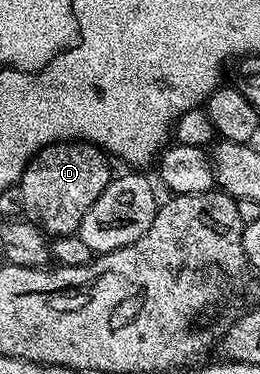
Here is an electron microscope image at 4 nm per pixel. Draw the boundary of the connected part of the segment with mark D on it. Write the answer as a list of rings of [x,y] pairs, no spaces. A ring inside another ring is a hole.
[[[69,141],[43,147],[24,170],[18,184],[21,200],[24,203],[23,214],[49,237],[77,234],[82,225],[82,219],[86,217],[86,213],[90,213],[90,207],[94,205],[94,201],[102,197],[102,189],[106,189],[106,185],[110,185],[114,177],[111,165],[113,166],[109,156],[95,143]]]

